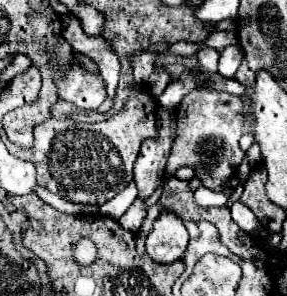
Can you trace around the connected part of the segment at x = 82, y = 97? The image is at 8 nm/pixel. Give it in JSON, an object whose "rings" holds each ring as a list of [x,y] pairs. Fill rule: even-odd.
{"rings":[[[71,63],[69,73],[65,73],[65,75],[55,73],[53,77],[59,87],[59,97],[77,105],[83,111],[97,109],[107,97],[103,77],[99,73],[91,75],[75,63]]]}

